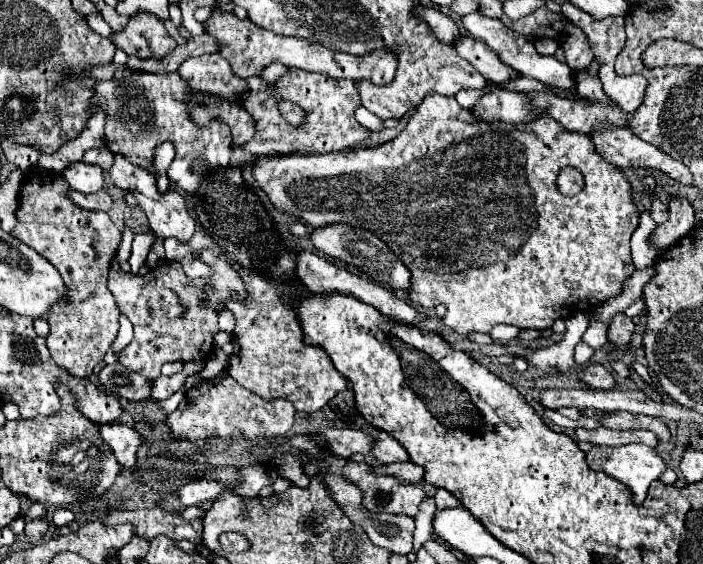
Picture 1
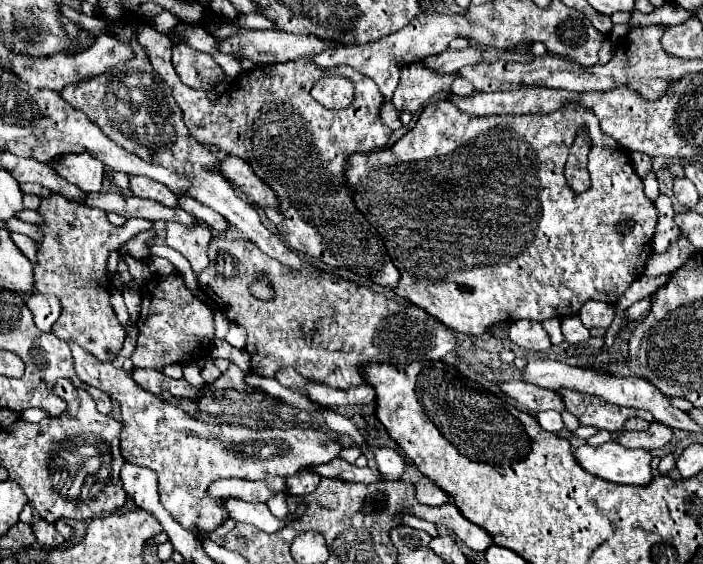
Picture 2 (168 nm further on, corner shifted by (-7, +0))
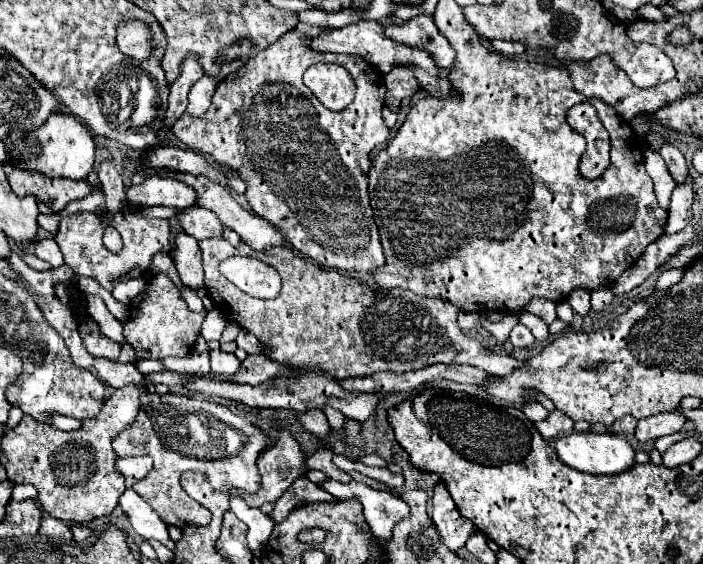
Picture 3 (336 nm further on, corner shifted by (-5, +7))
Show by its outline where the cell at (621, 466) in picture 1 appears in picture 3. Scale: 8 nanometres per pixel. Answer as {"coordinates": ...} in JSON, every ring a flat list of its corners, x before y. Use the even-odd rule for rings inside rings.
{"coordinates":[[566,433,560,435,554,441,554,451,562,463,566,463,572,469,584,471,584,473,594,473,594,475,612,475,612,473,622,473,634,465,634,449,632,445,612,433]]}

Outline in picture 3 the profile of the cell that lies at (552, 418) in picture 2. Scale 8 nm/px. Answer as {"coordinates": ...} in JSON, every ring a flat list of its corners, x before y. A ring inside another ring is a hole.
{"coordinates":[[536,401,526,403,522,411,524,411,524,415,526,415,530,421,542,421,542,419,548,417,548,411,546,411,540,403,536,403]]}

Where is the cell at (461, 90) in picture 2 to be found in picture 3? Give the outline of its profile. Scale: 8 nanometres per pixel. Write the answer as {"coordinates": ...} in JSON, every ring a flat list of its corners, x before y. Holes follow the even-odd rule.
{"coordinates":[[418,15,402,25,386,25,384,33,396,43,428,51,440,69,448,71,454,63,454,49,446,37,438,33,432,15]]}

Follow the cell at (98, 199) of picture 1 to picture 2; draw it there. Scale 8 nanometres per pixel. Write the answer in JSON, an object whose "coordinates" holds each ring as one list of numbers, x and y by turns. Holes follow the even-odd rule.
{"coordinates":[[4,152,4,156,2,156,2,164,20,184,22,182,38,182,44,188,52,190,54,194,62,194,68,200,84,204,86,194,80,194,80,190,76,190,76,186,68,186,68,182,64,182,64,178,60,178,52,170,50,164,40,164,32,158,18,158,8,152]]}

